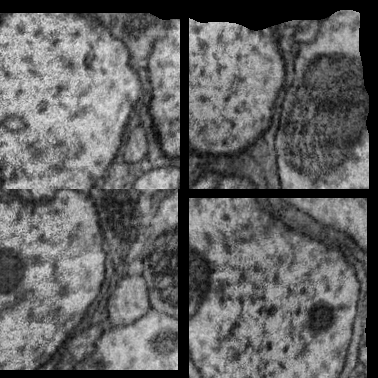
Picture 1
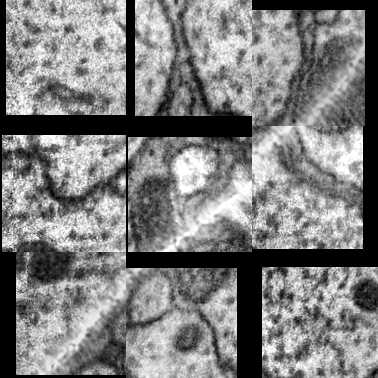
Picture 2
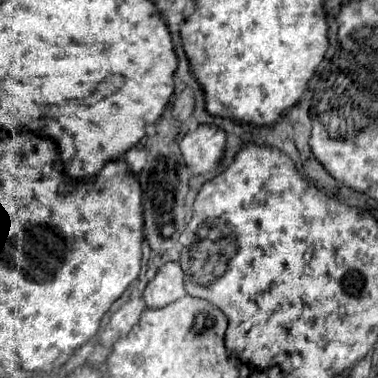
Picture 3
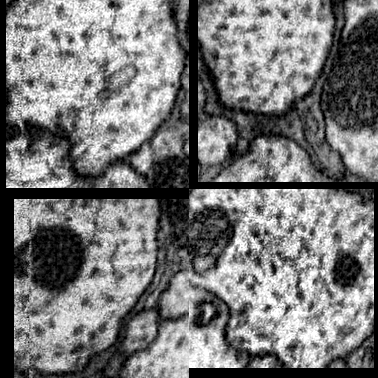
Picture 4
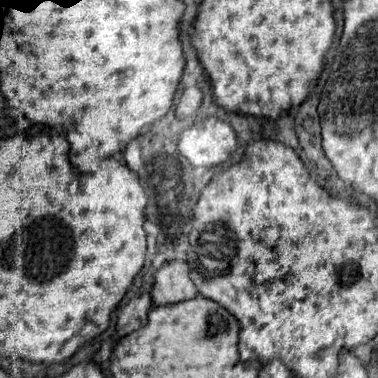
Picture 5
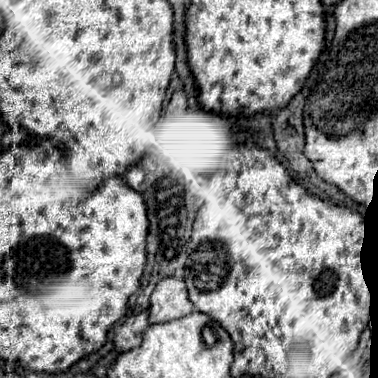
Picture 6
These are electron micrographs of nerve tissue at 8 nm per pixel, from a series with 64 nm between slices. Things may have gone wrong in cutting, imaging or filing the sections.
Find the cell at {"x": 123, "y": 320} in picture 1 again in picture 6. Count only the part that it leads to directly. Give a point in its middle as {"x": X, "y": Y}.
{"x": 170, "y": 302}

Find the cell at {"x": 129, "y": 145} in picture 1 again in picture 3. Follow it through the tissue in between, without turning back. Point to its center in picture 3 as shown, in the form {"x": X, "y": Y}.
{"x": 183, "y": 108}

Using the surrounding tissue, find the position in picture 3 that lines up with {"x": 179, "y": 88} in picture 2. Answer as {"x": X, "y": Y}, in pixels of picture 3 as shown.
{"x": 178, "y": 93}

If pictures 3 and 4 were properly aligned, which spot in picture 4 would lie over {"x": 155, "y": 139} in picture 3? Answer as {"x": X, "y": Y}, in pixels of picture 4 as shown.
{"x": 156, "y": 144}

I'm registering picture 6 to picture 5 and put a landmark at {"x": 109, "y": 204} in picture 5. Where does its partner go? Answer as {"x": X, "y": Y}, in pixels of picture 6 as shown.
{"x": 108, "y": 226}

